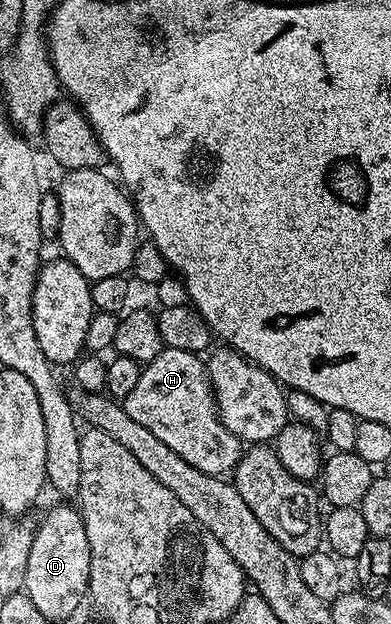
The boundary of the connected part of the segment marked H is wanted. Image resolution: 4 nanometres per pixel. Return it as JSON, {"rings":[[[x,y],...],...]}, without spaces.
{"rings":[[[165,346],[155,356],[155,360],[144,363],[139,384],[131,388],[131,392],[123,399],[127,416],[138,424],[143,424],[167,444],[167,448],[174,450],[187,464],[199,468],[199,472],[207,472],[218,476],[228,475],[237,467],[237,462],[243,453],[243,443],[226,428],[217,414],[217,402],[213,398],[213,385],[209,383],[209,371],[200,353],[184,351],[182,349]]]}

